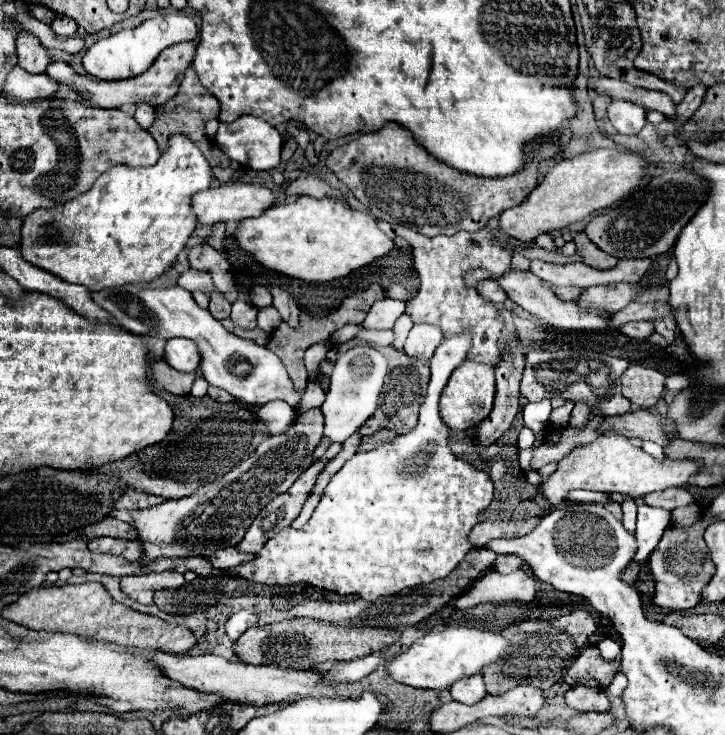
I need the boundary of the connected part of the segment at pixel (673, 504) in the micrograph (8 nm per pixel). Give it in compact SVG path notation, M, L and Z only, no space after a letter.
M684 486L666 488L662 492L646 494L646 504L660 506L660 508L666 508L666 510L674 510L674 508L680 508L680 506L688 506L692 502L696 502L696 496L688 488L684 488Z

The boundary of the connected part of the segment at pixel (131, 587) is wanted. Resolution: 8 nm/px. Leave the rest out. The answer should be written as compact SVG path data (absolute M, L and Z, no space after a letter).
M162 572L162 574L144 574L144 576L122 576L122 592L142 604L152 604L152 596L162 588L180 588L184 576L180 572Z

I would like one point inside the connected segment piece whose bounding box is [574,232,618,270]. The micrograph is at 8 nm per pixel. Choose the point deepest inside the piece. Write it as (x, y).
(593, 256)

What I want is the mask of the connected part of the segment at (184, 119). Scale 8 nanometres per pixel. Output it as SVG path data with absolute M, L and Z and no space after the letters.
M192 66L186 70L180 90L166 104L156 108L156 120L150 126L150 134L158 142L160 150L166 148L166 140L174 132L186 132L190 138L200 138L208 142L206 136L198 136L198 82L192 82L196 72Z

